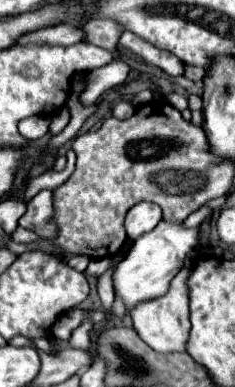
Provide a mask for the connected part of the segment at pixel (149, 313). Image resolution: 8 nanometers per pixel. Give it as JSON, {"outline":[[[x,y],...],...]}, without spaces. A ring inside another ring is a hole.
{"outline":[[[183,268],[171,280],[167,294],[163,294],[161,298],[155,298],[151,302],[143,302],[135,310],[131,310],[133,328],[137,330],[139,338],[145,344],[149,344],[151,348],[155,348],[157,352],[167,354],[167,352],[183,352],[185,350],[185,342],[187,342],[187,334],[189,334],[189,298],[187,298],[185,278],[187,278],[189,270],[191,268]]]}

